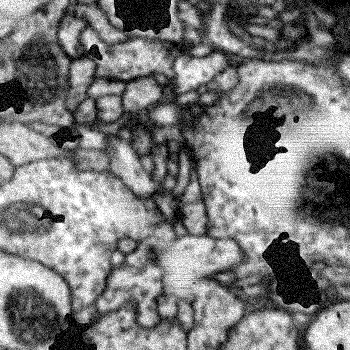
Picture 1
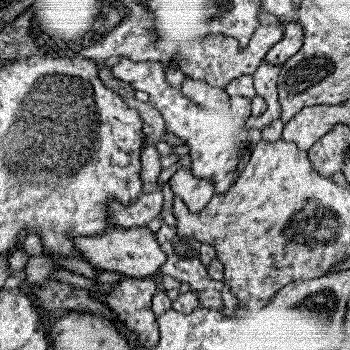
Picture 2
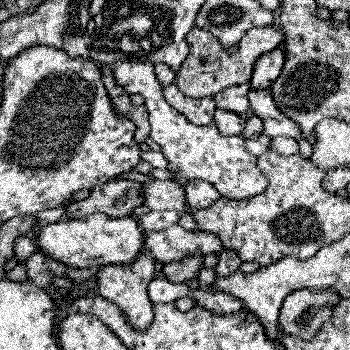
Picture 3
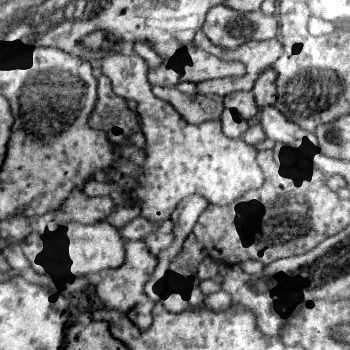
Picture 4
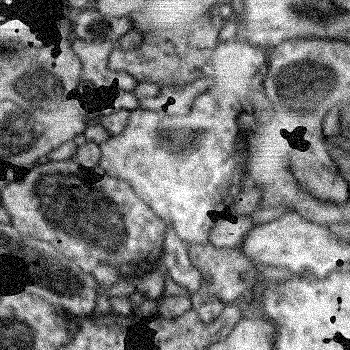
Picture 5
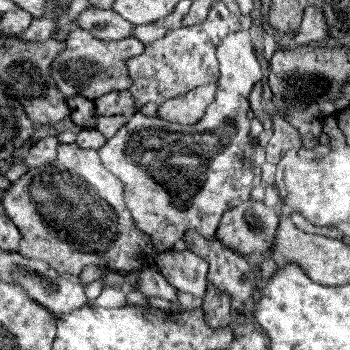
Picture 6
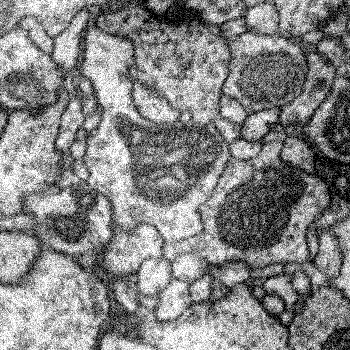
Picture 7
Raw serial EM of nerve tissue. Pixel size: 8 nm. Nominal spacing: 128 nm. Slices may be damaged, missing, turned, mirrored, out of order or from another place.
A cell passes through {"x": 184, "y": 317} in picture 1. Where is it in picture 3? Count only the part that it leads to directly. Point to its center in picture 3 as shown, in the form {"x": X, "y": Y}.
{"x": 161, "y": 291}

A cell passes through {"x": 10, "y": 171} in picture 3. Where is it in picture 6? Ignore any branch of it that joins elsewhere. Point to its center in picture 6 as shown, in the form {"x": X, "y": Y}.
{"x": 305, "y": 86}

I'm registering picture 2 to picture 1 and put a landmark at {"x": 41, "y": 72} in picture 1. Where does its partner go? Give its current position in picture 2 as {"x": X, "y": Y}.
{"x": 309, "y": 60}

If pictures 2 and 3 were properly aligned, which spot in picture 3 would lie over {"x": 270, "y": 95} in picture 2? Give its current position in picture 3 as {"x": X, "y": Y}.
{"x": 269, "y": 107}

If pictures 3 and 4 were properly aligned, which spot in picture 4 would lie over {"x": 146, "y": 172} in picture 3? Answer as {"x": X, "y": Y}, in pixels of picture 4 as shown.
{"x": 147, "y": 176}

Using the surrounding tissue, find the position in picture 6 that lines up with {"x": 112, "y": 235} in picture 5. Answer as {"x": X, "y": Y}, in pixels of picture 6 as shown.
{"x": 98, "y": 237}

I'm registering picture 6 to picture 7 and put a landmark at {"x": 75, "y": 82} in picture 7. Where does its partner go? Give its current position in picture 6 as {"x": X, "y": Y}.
{"x": 270, "y": 83}

